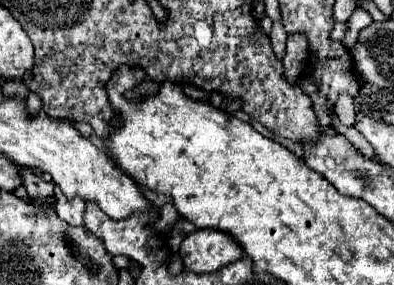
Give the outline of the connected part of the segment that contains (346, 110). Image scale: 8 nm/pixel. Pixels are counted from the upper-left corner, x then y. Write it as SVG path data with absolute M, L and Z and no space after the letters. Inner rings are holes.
M339 96L339 100L335 102L335 112L337 112L337 118L341 120L341 124L345 126L353 126L355 122L355 108L353 108L353 96Z

